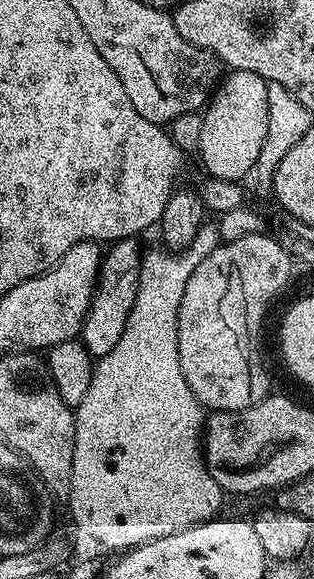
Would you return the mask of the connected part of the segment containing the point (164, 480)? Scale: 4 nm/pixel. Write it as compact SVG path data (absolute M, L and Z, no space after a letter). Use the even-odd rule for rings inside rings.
M211 222L205 223L198 230L198 234L187 248L169 250L167 247L152 248L143 253L140 262L140 281L138 282L138 294L134 298L134 306L130 310L130 318L126 322L126 330L122 330L122 338L110 354L99 357L95 361L92 377L90 378L90 390L86 390L86 398L82 398L80 404L75 405L74 415L76 418L76 433L74 434L74 462L72 463L72 478L70 481L70 493L72 497L68 500L68 508L72 511L72 520L76 528L84 536L89 536L96 544L104 548L120 548L127 550L136 548L158 538L166 538L170 534L178 534L187 528L193 528L196 524L205 524L207 520L213 519L216 512L224 504L226 493L218 486L218 482L210 474L207 464L204 463L202 451L202 433L206 419L206 409L190 390L186 378L182 374L182 362L178 362L178 314L182 306L182 294L186 294L186 282L190 282L190 274L202 261L217 248L222 237L216 233L216 228Z

